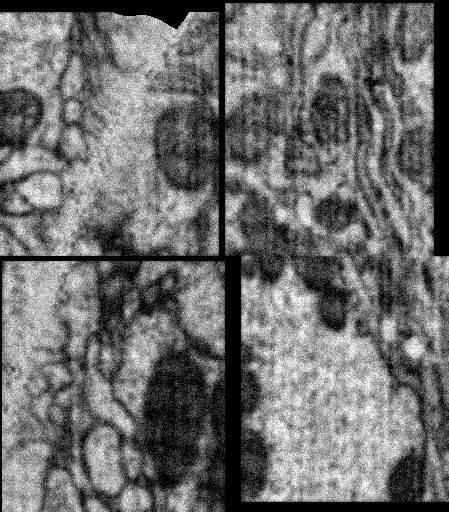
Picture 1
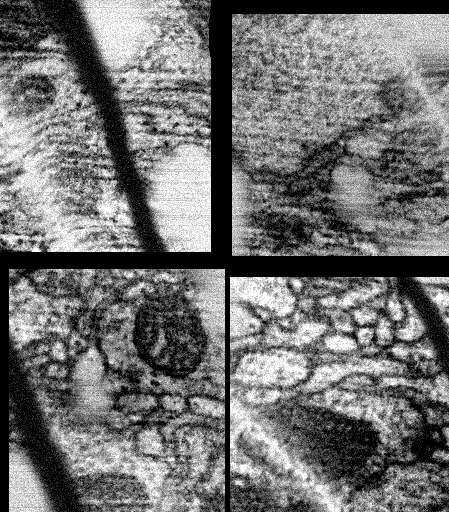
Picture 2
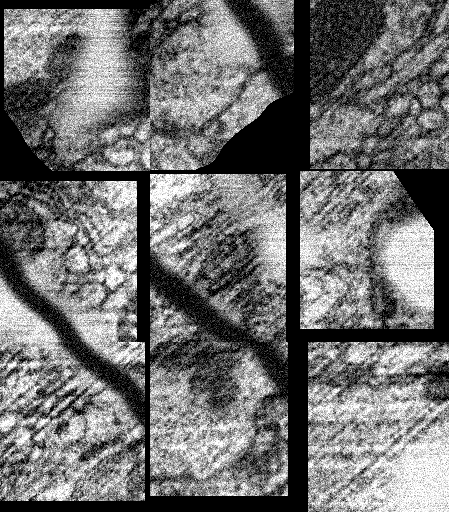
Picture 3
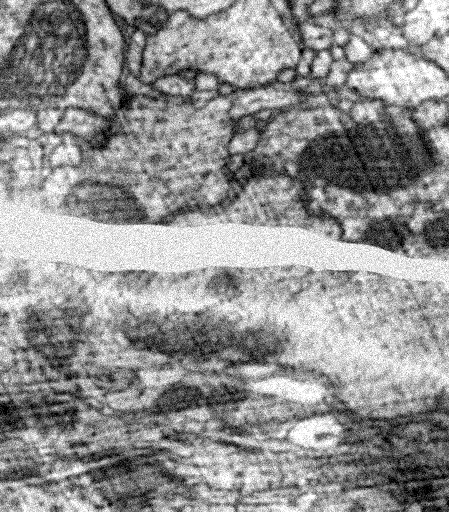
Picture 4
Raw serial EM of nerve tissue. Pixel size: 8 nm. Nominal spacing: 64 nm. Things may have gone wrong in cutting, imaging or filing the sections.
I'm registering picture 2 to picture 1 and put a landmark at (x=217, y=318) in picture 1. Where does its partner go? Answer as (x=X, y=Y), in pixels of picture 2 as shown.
(x=392, y=499)

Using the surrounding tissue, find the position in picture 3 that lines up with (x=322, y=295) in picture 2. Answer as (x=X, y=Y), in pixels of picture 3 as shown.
(x=406, y=164)

